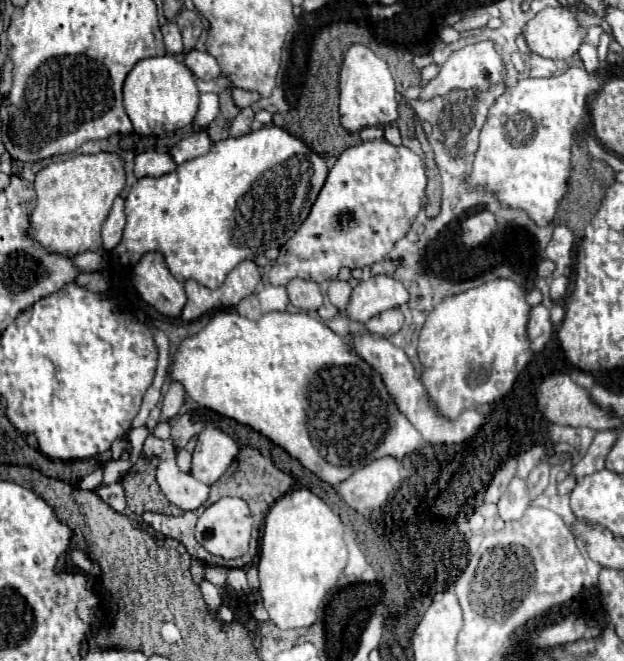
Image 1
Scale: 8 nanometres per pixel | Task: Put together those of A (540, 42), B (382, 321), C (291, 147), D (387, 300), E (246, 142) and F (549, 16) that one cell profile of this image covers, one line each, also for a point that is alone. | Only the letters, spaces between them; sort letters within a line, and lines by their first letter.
A F
B
C E
D

